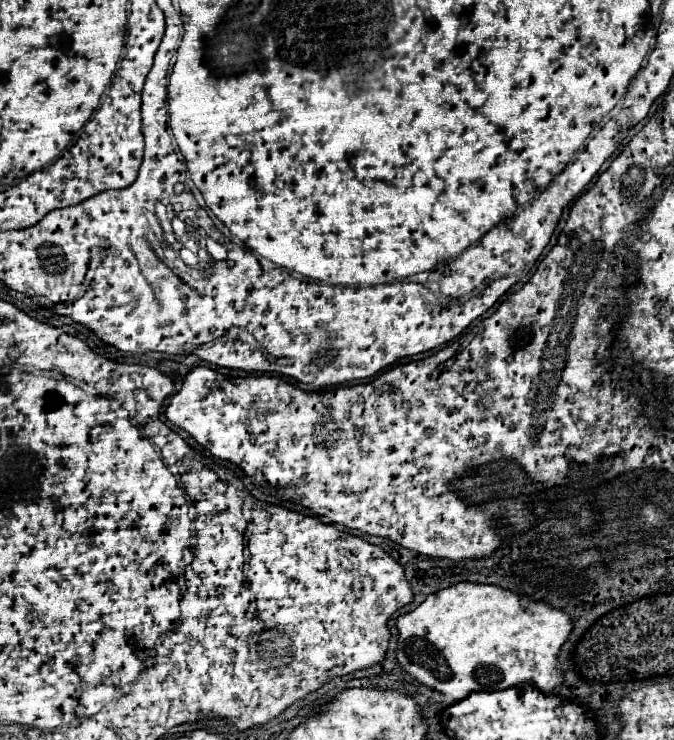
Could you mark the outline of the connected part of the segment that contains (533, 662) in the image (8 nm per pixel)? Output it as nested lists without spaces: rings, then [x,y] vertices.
[[[460,582],[456,586],[430,594],[416,610],[400,616],[396,620],[396,628],[400,632],[400,666],[420,684],[424,684],[426,680],[426,686],[432,690],[440,688],[438,692],[446,696],[466,698],[470,696],[470,692],[504,690],[516,686],[518,682],[534,682],[542,692],[554,690],[558,684],[564,682],[558,654],[562,644],[568,640],[574,624],[566,612],[544,602],[518,596],[492,584]]]

